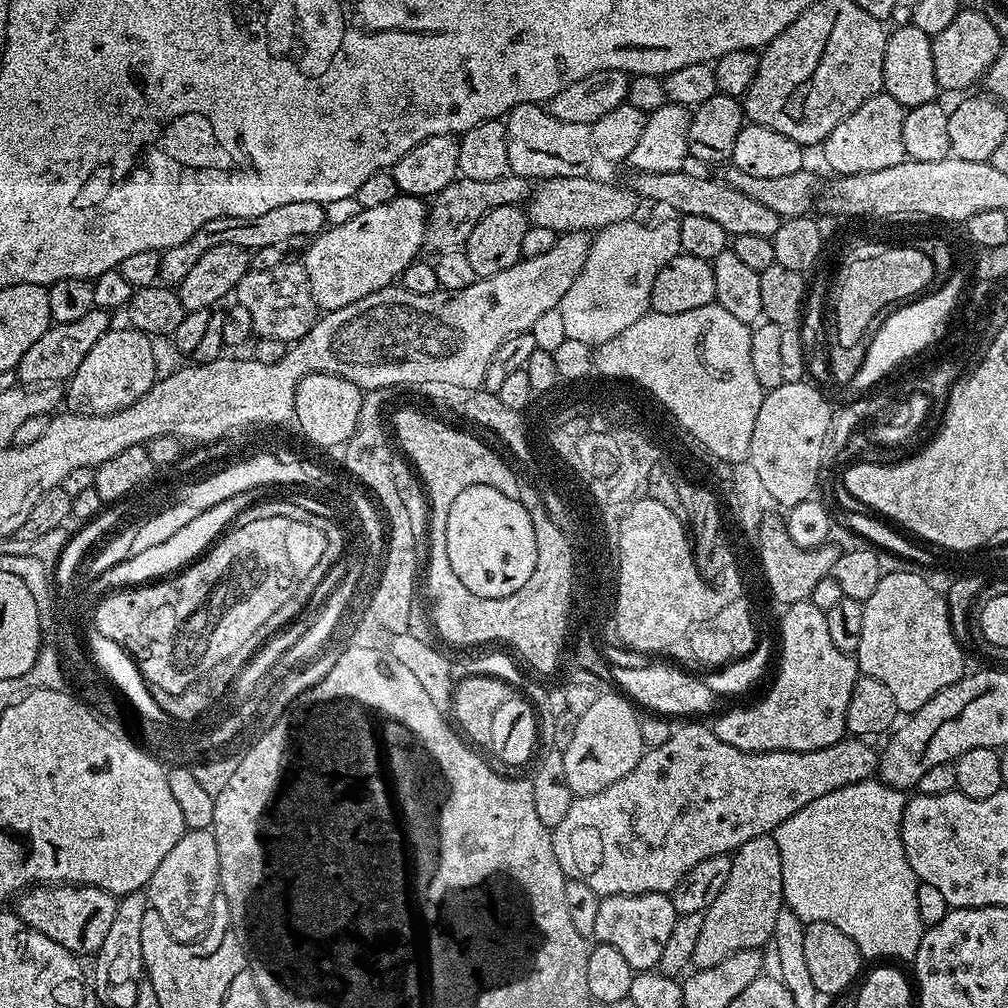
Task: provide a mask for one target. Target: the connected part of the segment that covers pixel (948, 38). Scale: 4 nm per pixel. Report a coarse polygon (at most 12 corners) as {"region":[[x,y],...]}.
{"region":[[962,10],[932,37],[937,89],[963,93],[1000,53],[994,22]]}

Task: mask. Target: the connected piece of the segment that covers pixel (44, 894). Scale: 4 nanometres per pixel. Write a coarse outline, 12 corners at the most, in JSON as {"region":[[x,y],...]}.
{"region":[[88,884],[32,886],[16,917],[73,954],[94,954],[117,897]]}

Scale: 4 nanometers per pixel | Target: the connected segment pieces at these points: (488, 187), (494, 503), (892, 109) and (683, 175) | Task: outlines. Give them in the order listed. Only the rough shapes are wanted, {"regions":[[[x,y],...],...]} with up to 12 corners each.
{"regions":[[[523,176],[457,178],[427,205],[433,253],[467,245],[498,206],[530,195]],[[471,488],[448,552],[478,598],[522,590],[534,570],[524,508]],[[881,90],[825,138],[836,176],[898,166],[905,108]],[[689,170],[632,172],[641,201],[712,218],[729,237],[771,237],[781,216]]]}

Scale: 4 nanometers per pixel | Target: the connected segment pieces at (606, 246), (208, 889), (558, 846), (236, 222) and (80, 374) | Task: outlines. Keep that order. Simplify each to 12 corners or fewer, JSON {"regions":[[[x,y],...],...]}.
{"regions":[[[679,219],[591,237],[560,299],[569,340],[599,346],[650,310],[681,255]],[[185,831],[146,889],[183,944],[208,931],[219,892],[218,842]],[[684,724],[552,832],[600,898],[873,779],[864,738],[747,752]],[[286,202],[254,218],[214,218],[160,253],[178,286],[206,250],[284,246],[324,231],[324,205]],[[109,327],[66,384],[83,416],[126,410],[156,384],[145,332]]]}

